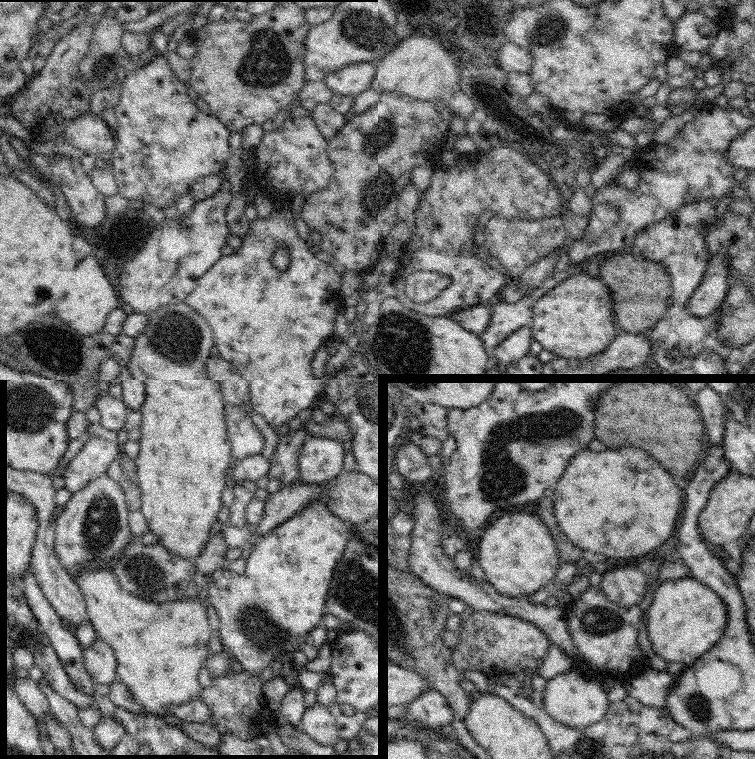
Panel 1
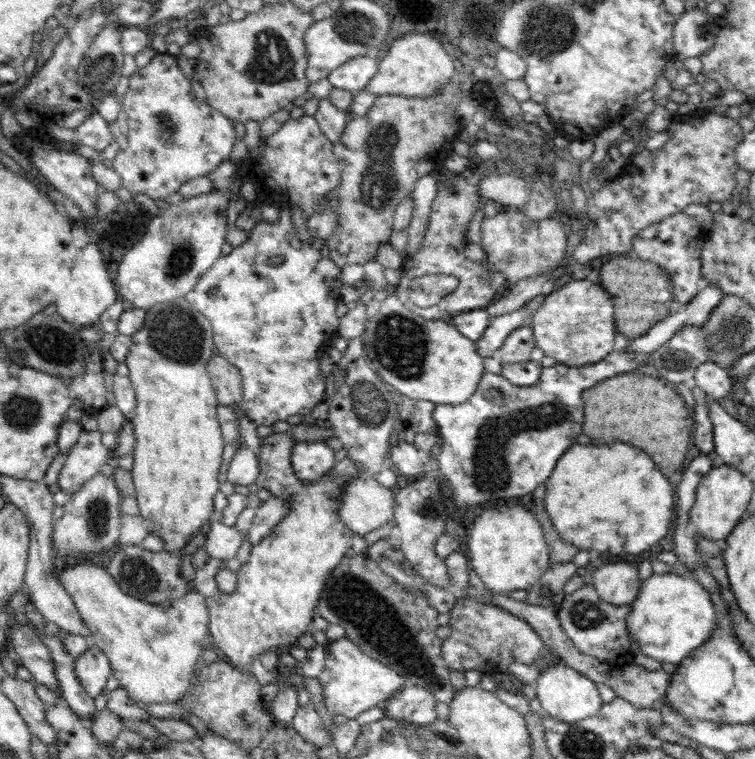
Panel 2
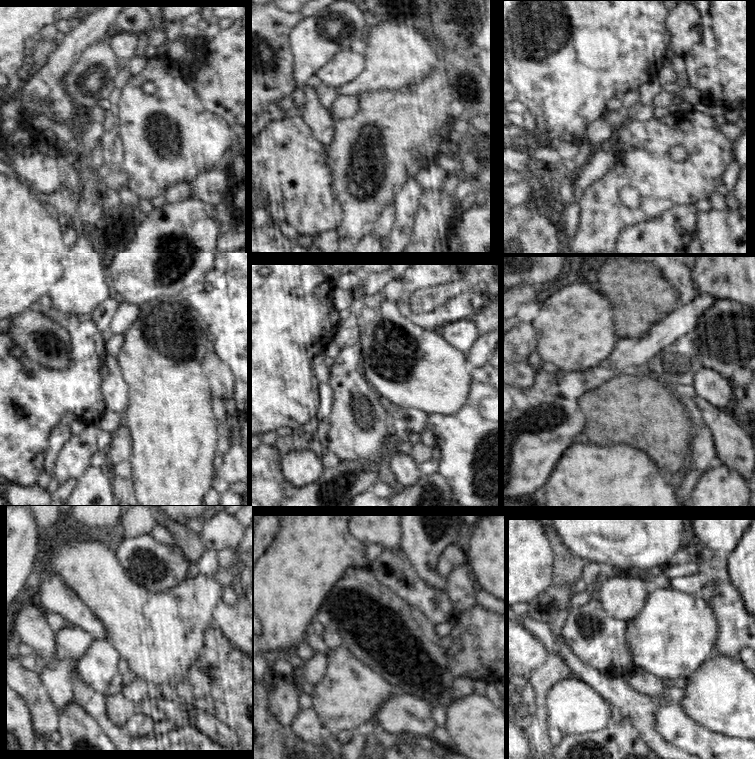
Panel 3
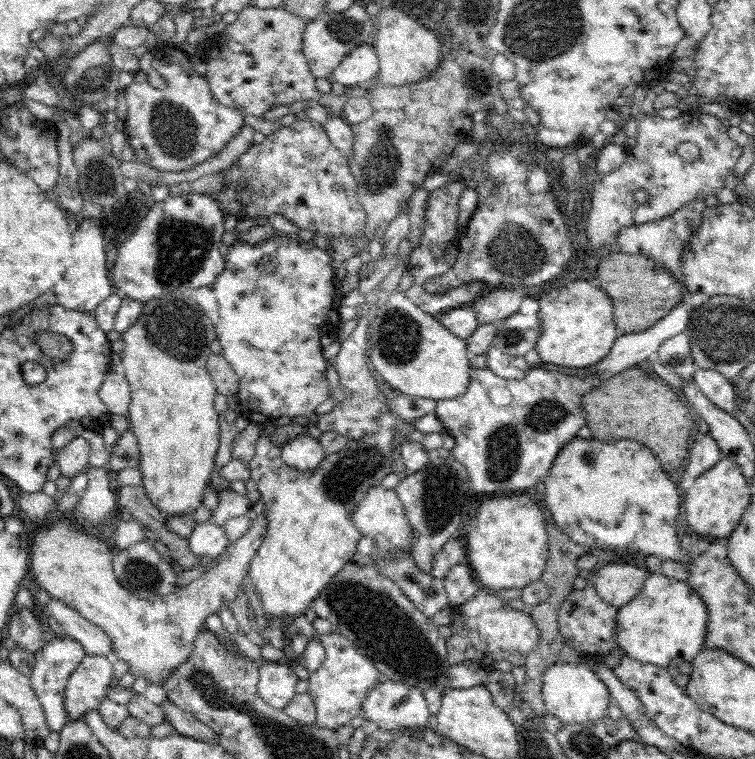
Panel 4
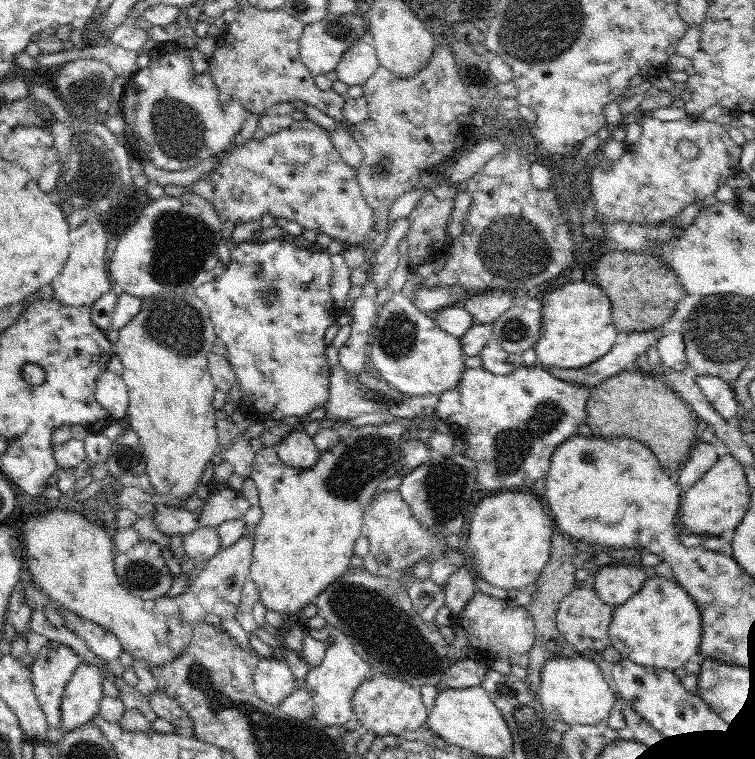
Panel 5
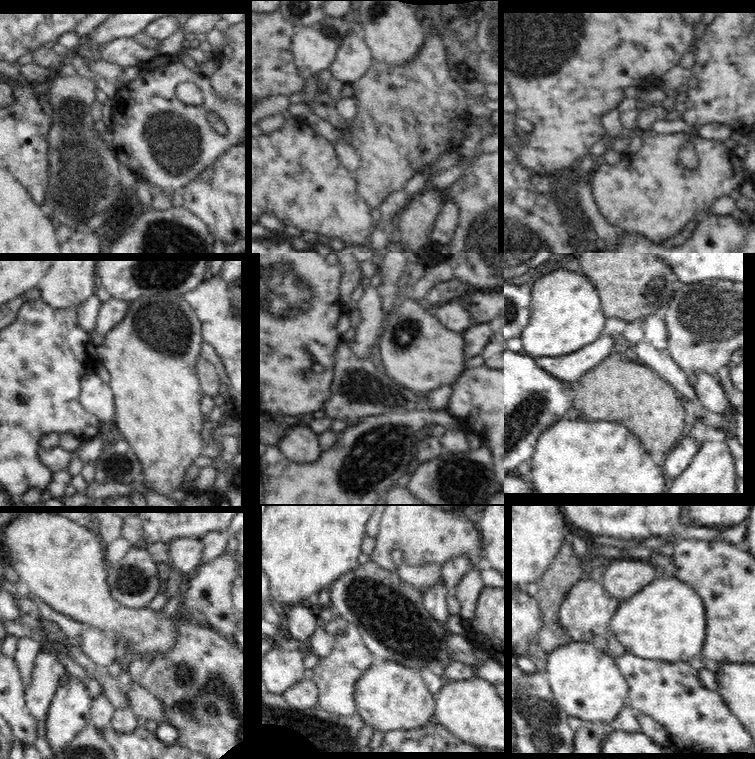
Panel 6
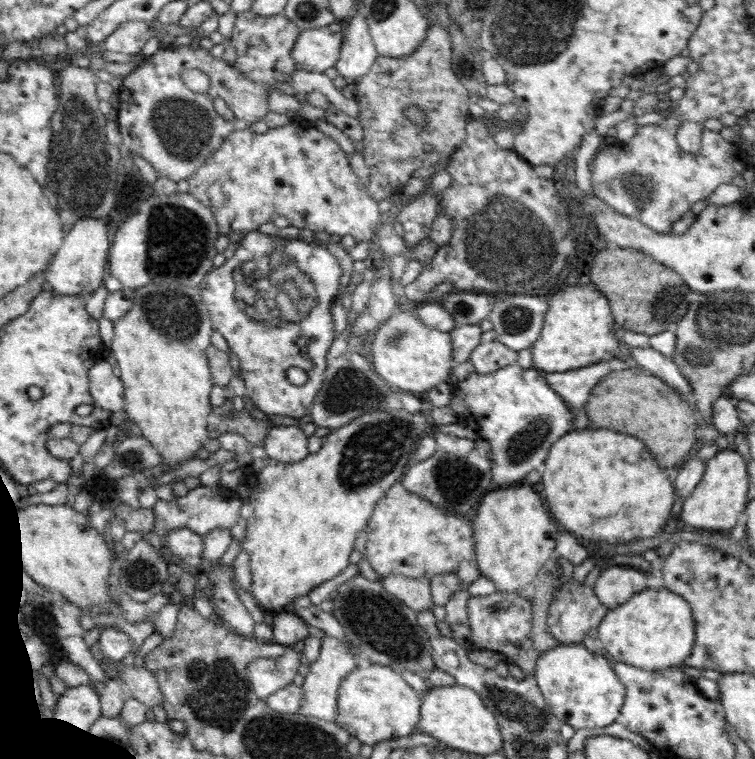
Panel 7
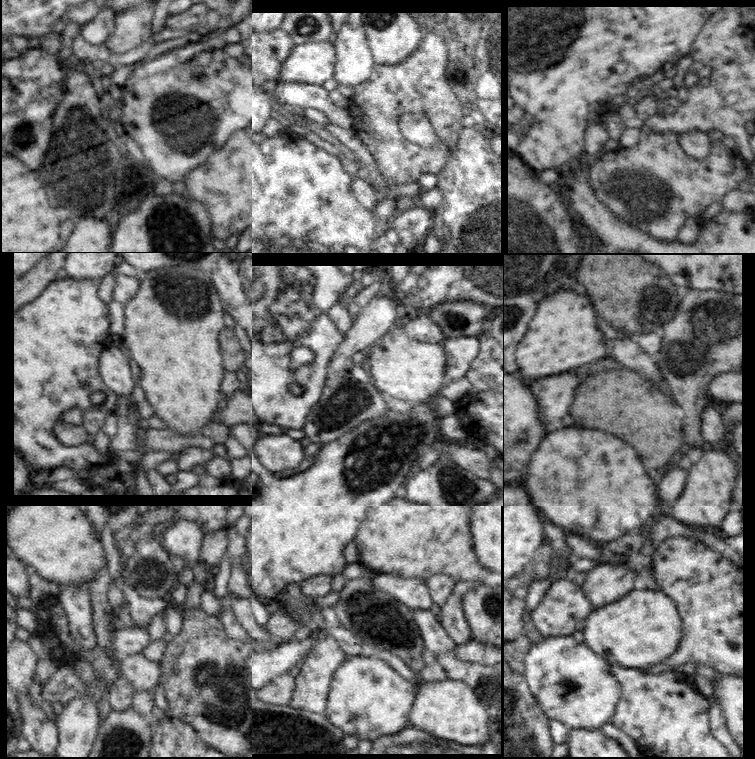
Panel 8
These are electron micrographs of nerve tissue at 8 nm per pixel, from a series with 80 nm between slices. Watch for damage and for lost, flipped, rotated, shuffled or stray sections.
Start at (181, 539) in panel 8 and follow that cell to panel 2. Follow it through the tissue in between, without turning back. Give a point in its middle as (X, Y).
(223, 543)

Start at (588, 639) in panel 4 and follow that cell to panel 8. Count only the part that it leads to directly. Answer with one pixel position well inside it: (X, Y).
(564, 606)

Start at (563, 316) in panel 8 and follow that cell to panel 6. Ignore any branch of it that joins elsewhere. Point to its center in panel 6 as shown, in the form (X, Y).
(566, 315)

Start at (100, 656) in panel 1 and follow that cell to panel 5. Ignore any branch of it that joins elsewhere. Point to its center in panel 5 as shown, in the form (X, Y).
(81, 702)

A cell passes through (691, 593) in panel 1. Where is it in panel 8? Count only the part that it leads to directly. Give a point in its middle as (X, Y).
(643, 628)

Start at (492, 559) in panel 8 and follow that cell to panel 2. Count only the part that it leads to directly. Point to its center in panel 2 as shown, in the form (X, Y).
(506, 548)

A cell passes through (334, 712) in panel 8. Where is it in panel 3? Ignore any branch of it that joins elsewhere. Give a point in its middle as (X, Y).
(407, 715)

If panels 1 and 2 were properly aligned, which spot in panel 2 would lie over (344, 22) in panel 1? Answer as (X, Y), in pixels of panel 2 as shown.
(344, 21)

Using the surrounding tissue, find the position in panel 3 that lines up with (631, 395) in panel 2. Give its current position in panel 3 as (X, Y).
(630, 398)

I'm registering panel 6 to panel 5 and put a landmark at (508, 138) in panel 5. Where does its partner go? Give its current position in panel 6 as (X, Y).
(509, 151)

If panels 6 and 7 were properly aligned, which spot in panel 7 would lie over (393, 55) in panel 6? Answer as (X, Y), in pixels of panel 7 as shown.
(398, 55)

